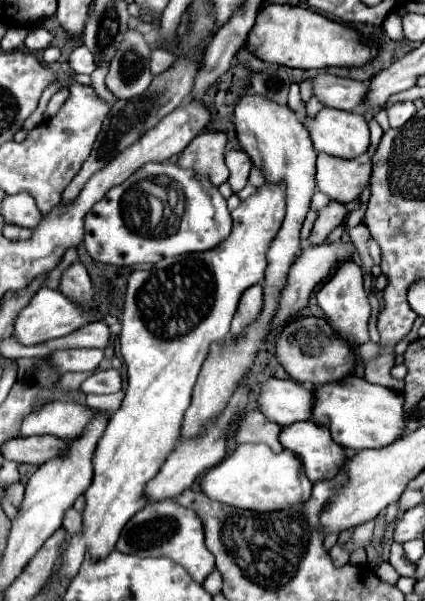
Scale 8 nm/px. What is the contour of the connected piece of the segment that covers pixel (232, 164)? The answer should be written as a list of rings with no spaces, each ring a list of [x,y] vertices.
[[[229,151],[225,155],[225,163],[227,163],[227,169],[231,173],[227,183],[231,185],[233,193],[239,193],[247,185],[247,177],[249,177],[253,163],[245,151]]]

